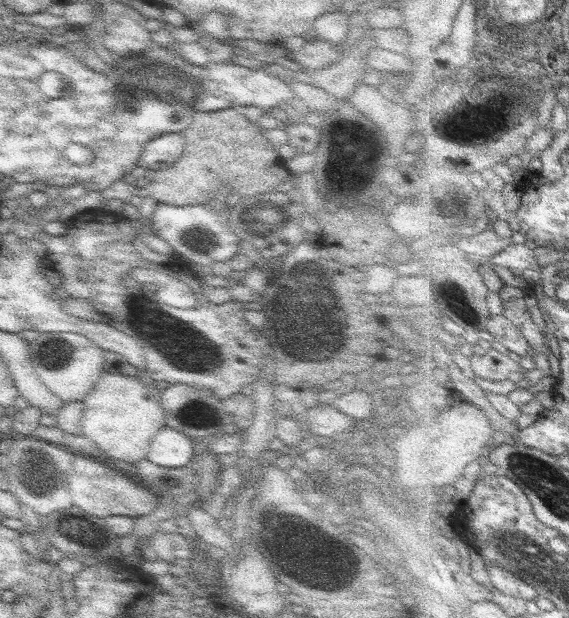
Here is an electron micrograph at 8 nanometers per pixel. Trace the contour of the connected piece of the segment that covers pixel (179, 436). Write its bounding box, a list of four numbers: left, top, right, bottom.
[150,428,198,469]

